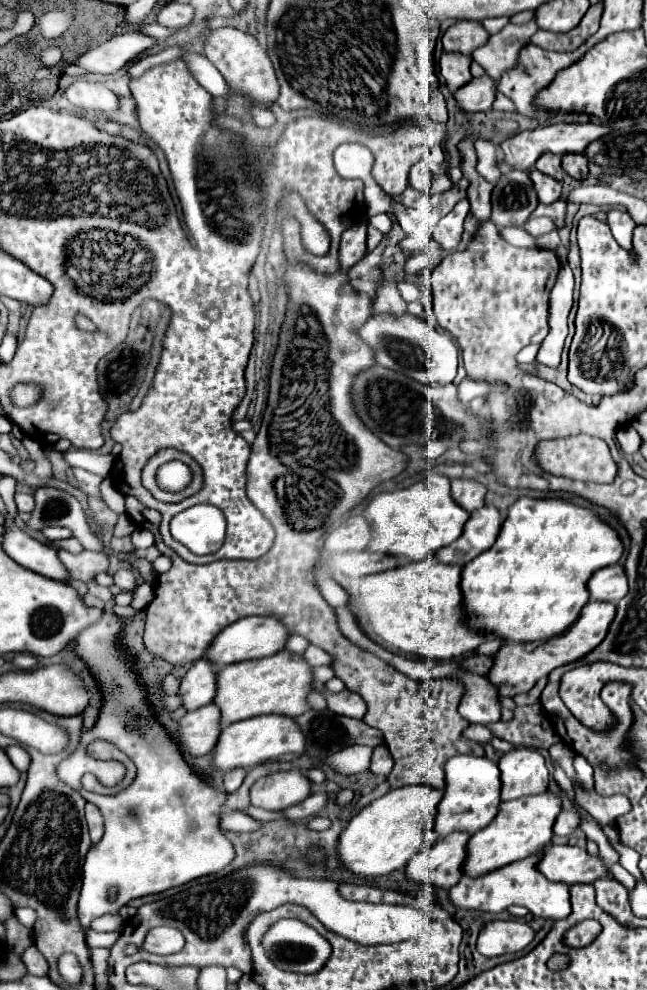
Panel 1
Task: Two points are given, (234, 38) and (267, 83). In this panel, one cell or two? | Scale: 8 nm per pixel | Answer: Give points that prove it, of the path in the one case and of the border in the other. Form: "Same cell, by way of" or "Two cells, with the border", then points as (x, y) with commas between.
Same cell, by way of (259, 57)

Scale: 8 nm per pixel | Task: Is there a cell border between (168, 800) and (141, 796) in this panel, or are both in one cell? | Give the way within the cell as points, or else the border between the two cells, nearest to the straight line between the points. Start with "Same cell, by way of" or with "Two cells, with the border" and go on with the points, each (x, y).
Same cell, by way of (155, 796)

